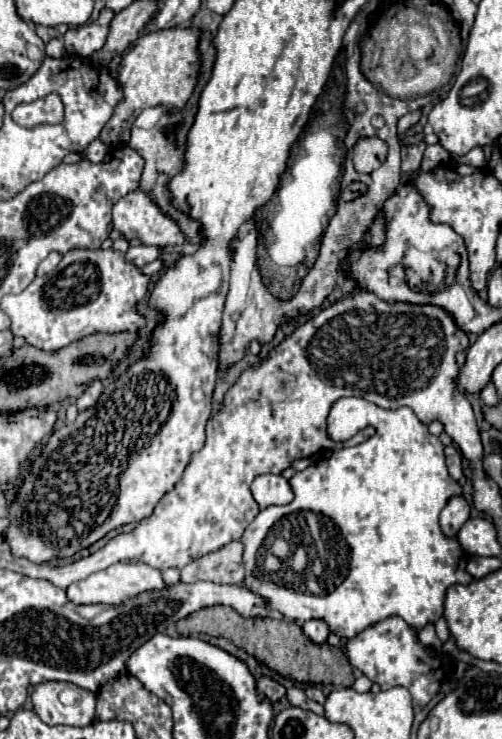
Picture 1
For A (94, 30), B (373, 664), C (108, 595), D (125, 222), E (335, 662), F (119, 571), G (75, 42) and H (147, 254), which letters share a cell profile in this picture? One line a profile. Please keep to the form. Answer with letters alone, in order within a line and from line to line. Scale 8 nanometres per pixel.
A G
B
C F
D
E
H

